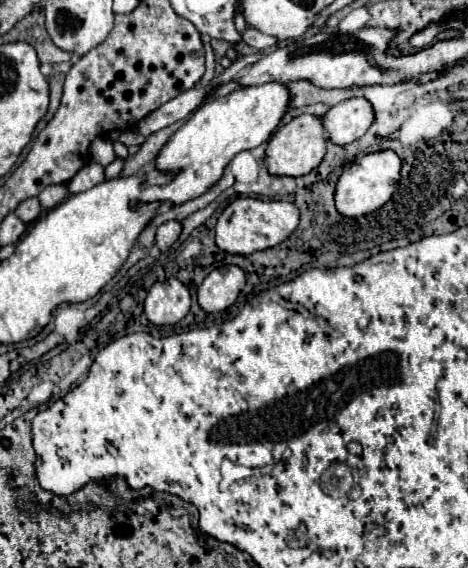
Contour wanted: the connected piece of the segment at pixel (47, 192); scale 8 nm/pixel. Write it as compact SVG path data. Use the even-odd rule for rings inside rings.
M56 184L56 186L48 186L38 194L38 200L42 204L44 210L52 210L54 206L58 206L68 194L68 188L64 184Z

